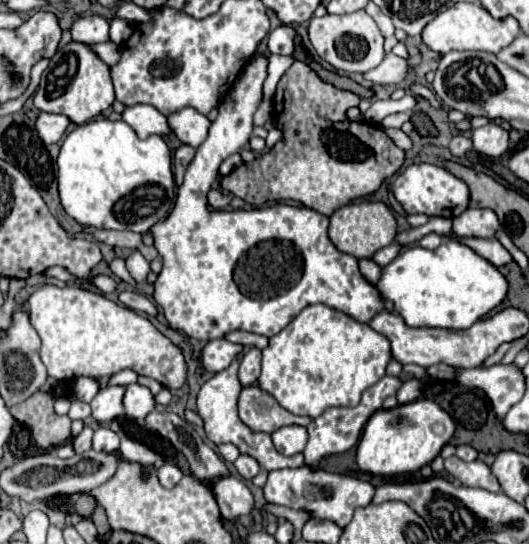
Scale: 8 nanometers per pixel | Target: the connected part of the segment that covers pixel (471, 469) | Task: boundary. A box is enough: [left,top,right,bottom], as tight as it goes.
[445,456,501,492]

